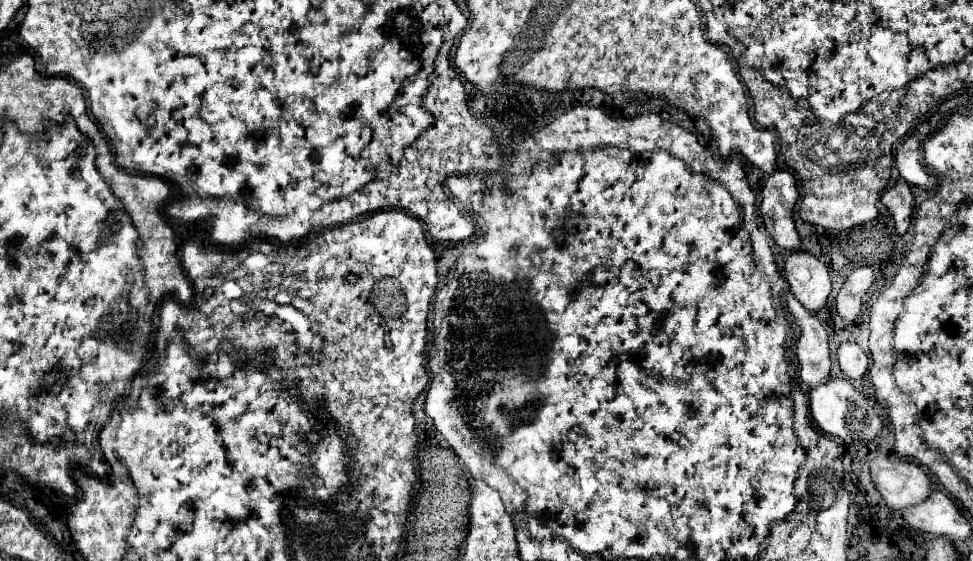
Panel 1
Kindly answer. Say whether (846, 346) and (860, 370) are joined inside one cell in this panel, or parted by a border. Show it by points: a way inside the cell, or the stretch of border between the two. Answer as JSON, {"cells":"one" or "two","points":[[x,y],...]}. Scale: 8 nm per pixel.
{"cells":"one","points":[[849,358]]}

